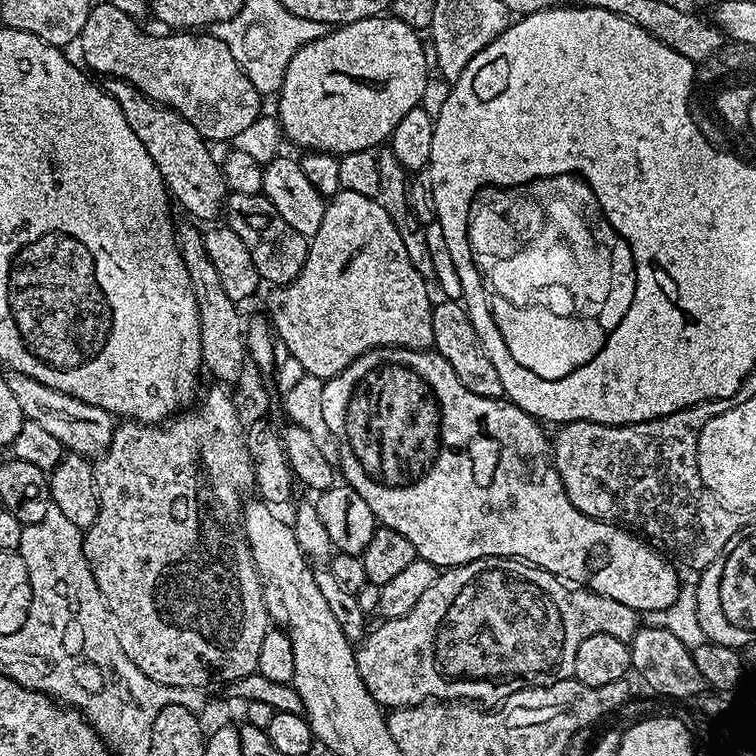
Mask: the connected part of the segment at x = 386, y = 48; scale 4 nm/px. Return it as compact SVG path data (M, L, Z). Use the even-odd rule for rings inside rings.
M381 14L333 27L331 30L325 31L324 35L319 36L317 40L311 40L309 44L302 45L294 54L294 58L290 58L290 66L286 70L284 80L280 83L278 119L283 128L283 135L289 141L292 139L300 147L300 150L315 150L333 154L343 154L354 150L372 150L377 147L375 144L380 144L383 140L385 143L391 137L394 126L398 126L398 122L402 122L402 118L406 118L406 114L410 114L410 110L421 107L423 100L420 99L423 98L424 91L428 88L430 56L427 51L424 53L424 44L420 41L420 36L421 33L417 29L406 26L406 22L396 19L391 14Z

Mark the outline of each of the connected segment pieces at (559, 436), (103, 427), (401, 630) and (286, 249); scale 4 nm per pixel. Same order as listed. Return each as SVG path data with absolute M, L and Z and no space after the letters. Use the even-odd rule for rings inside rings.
M704 400L692 408L644 424L595 424L589 420L570 420L557 427L556 436L554 432L550 440L552 462L570 502L592 520L627 526L632 535L651 544L653 549L669 557L685 556L692 560L696 570L702 570L722 554L722 546L726 546L729 538L742 527L741 513L733 512L717 501L702 482L696 465L696 443L702 426L706 426L710 418L722 414L725 407L725 401Z
M9 371L7 378L24 419L38 422L38 426L43 426L54 438L58 438L58 442L62 442L68 452L96 458L108 451L108 444L112 441L118 423L112 413L102 410L102 406L90 406L90 402L82 402L82 398L74 398L62 390L54 390L26 374Z
M487 556L469 564L458 564L455 568L443 569L430 586L430 590L426 590L426 594L418 598L418 602L405 616L380 622L376 632L369 631L364 639L359 641L355 649L356 665L366 690L374 697L377 704L388 710L410 708L414 704L425 702L471 702L477 706L496 706L501 703L503 697L511 696L519 688L541 688L559 680L569 679L572 676L574 654L578 646L586 642L586 638L594 634L610 634L610 638L628 642L631 641L632 635L636 633L637 628L641 627L641 624L641 617L635 610L622 602L614 602L614 598L606 598L597 592L590 592L584 586L573 586L561 580L559 576L550 574L541 568L535 568L534 565L519 558Z
M233 192L226 201L227 216L227 227L232 228L234 234L238 234L238 238L242 238L242 242L246 242L246 250L250 250L250 258L254 258L254 266L258 270L261 281L268 283L269 280L272 286L283 286L292 283L294 278L298 278L302 266L306 266L310 240L309 237L298 234L298 230L294 230L294 226L286 223L286 218L282 218L282 214L278 214L278 210L274 210L274 202L270 202L262 194L255 196L254 194Z

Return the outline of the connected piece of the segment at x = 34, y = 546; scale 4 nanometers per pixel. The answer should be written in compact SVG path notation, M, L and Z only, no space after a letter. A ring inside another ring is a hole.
M52 507L46 510L46 518L42 518L42 522L24 526L19 552L22 558L26 558L26 566L30 570L32 601L26 626L4 636L4 656L16 656L16 652L20 652L20 668L28 672L28 676L19 676L16 681L21 684L23 680L28 680L29 690L46 692L76 710L99 708L102 697L118 696L122 702L128 700L128 706L157 716L170 703L170 690L165 684L153 684L146 674L142 674L142 670L138 670L138 666L134 666L134 662L130 662L130 658L126 658L118 642L116 622L108 611L108 603L98 591L98 582L94 582L92 568L88 565L81 528L66 519L62 510ZM28 656L36 656L36 664L40 664L40 668L36 668L36 664L28 668Z

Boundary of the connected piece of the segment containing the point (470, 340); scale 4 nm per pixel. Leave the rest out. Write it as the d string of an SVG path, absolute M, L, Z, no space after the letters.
M447 298L433 303L432 305L432 329L434 338L432 343L434 350L446 362L450 362L450 370L458 374L458 382L470 390L470 394L478 394L482 398L499 400L504 396L502 378L498 378L498 370L494 370L494 362L486 354L482 342L478 338L478 330L474 330L474 322L470 322L468 309L460 300L449 300Z

